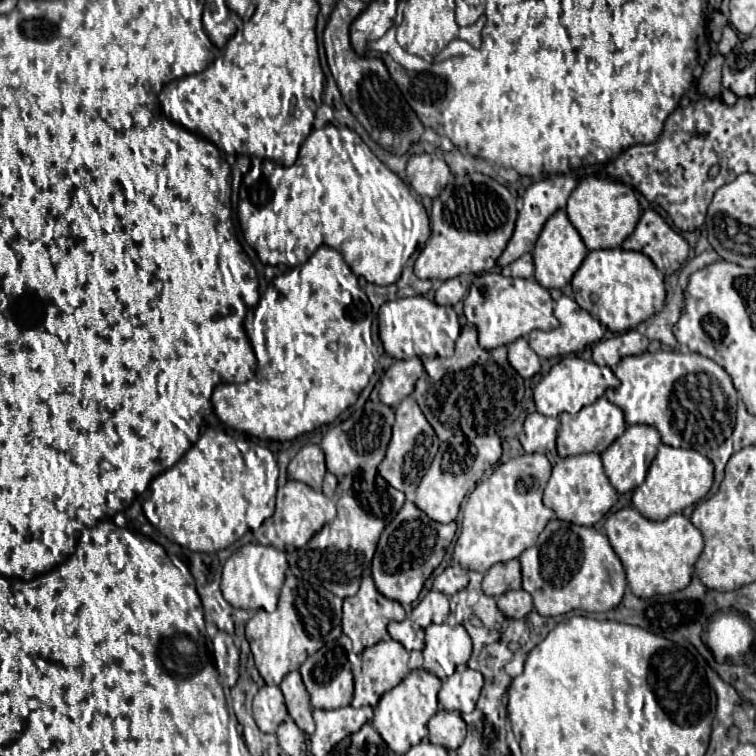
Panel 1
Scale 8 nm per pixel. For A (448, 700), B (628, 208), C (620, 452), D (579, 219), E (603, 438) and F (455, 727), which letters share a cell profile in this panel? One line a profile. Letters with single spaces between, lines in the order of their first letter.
A
B D
C
E
F

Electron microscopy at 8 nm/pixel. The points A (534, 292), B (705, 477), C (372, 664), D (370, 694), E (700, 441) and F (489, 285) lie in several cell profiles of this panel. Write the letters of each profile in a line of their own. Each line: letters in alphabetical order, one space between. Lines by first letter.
A F
B
C D
E

